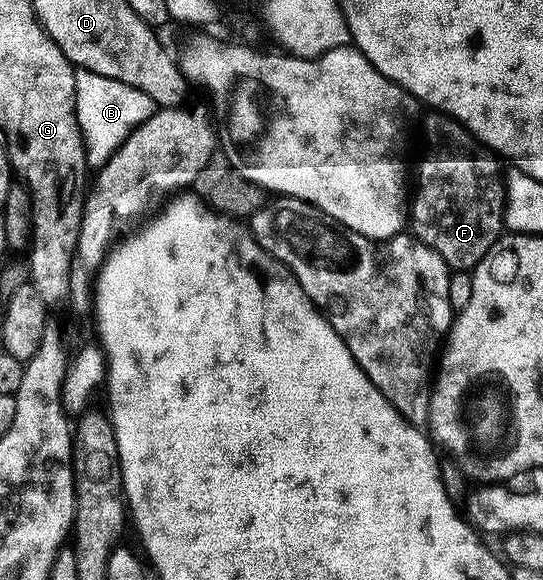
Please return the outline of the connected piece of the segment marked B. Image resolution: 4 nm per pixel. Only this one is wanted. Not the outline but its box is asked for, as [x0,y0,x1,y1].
[74,69,156,169]

